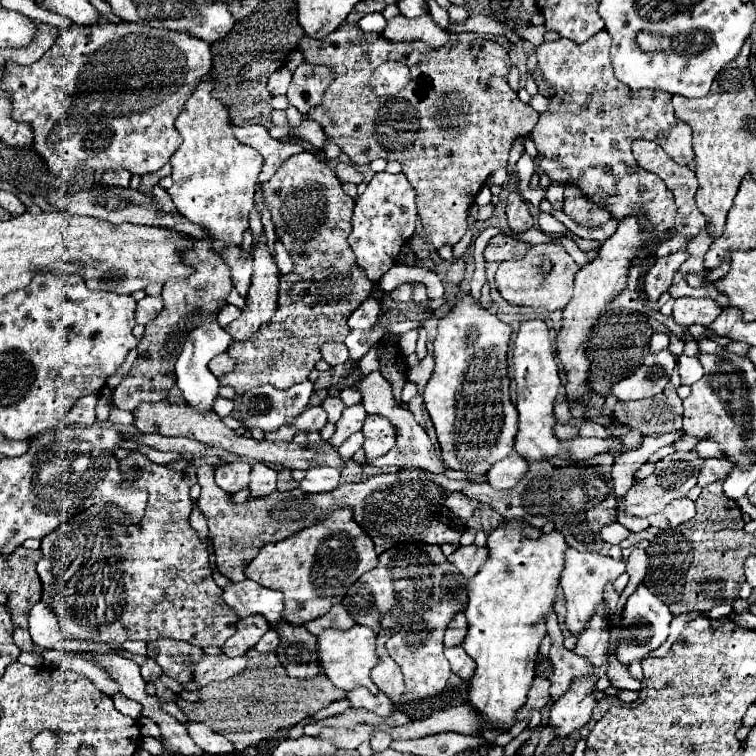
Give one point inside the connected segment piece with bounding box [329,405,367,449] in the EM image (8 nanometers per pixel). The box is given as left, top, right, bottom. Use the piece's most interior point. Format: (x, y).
(351, 420)

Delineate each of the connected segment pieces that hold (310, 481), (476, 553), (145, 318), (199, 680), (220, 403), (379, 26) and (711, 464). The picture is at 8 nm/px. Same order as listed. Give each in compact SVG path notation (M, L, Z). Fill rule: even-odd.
M313 467L305 471L303 481L299 483L299 487L305 493L323 493L323 491L331 491L339 485L339 471L333 467Z
M461 545L455 553L451 553L447 557L447 561L451 565L455 565L465 579L471 579L479 571L479 565L483 565L483 561L487 561L487 549L477 547L477 545L467 545L467 547Z
M147 295L145 299L141 299L137 303L137 313L135 313L135 319L139 325L147 325L149 321L153 321L163 309L163 299L161 297L151 297Z
M215 655L215 657L203 657L195 669L193 669L193 681L197 685L209 685L213 681L225 681L237 673L241 673L247 665L247 657L227 657L227 655Z
M219 397L219 399L215 401L215 413L217 413L219 417L231 415L231 411L233 411L233 409L235 409L233 399L223 399L223 397Z
M369 13L363 19L359 19L359 29L361 31L369 31L369 33L383 33L387 25L387 21L383 19L381 13Z
M705 459L705 465L699 473L699 485L705 487L715 481L723 481L733 469L733 463L729 459Z

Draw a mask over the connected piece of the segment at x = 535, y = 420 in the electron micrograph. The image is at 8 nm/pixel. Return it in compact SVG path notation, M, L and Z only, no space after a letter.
M533 319L521 323L521 329L515 337L513 347L513 367L515 367L515 383L517 383L517 411L519 411L519 423L517 423L517 435L515 435L515 451L525 457L527 461L541 461L543 457L569 457L569 459L589 459L595 453L611 453L619 457L621 453L627 453L631 449L637 449L641 445L643 435L637 429L629 429L625 437L575 437L571 441L559 441L553 433L553 427L557 423L553 415L553 403L557 389L561 385L559 379L559 367L555 363L555 355L549 341L549 329L543 321Z

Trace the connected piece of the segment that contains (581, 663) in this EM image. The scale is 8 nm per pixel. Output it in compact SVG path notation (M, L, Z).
M551 613L551 617L547 617L547 629L553 639L553 647L549 653L549 659L553 661L549 699L551 699L551 703L555 703L555 701L559 701L559 697L563 697L563 693L567 693L571 689L575 679L579 679L583 675L591 675L593 665L585 657L576 655L564 647L563 635L559 631L555 613Z

